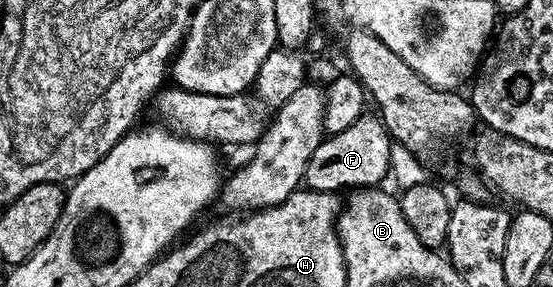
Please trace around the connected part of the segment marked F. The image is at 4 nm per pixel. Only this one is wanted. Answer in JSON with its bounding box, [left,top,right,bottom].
[304,114,391,193]

